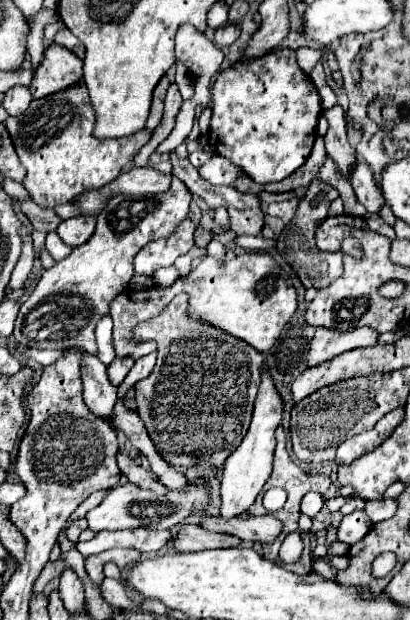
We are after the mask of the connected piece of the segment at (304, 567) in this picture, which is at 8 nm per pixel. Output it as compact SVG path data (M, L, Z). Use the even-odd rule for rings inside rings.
M302 532L300 534L302 536L302 540L304 540L304 552L302 552L302 556L300 556L300 560L298 562L294 562L294 568L296 568L296 574L308 574L312 568L310 568L310 536L308 536L308 532Z

